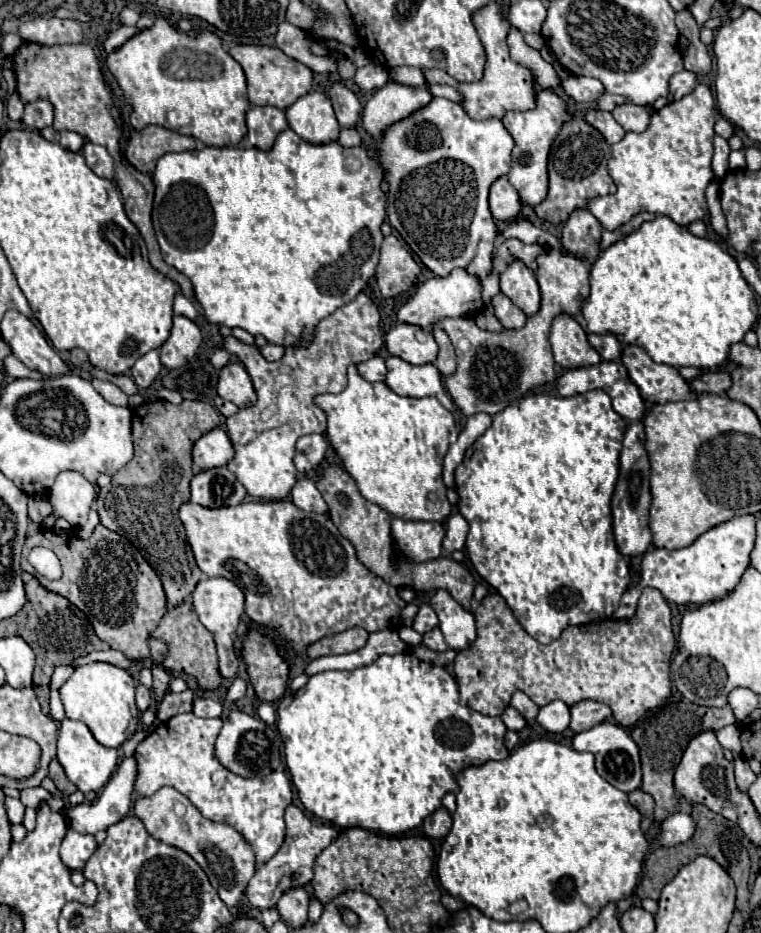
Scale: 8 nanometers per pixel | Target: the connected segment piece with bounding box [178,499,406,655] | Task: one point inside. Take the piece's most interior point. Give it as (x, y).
(298, 573)

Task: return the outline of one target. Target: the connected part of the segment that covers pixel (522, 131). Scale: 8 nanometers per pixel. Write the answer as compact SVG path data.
M542 89L542 91L538 93L538 97L536 97L536 107L534 107L532 111L510 111L510 113L506 113L506 115L502 117L502 123L506 125L508 133L514 137L514 143L516 143L516 147L514 147L514 151L512 151L512 169L510 169L510 173L508 173L508 179L510 179L510 183L514 185L514 189L520 193L522 203L534 207L534 205L538 205L538 203L542 203L542 201L546 199L546 193L548 193L548 155L550 155L550 145L552 145L554 137L560 133L560 127L562 127L566 121L570 121L572 117L574 117L574 115L570 113L568 103L566 103L560 95L556 95L552 89Z

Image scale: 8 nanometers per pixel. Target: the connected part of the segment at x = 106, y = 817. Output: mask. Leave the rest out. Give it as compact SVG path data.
M134 757L122 759L116 773L108 781L108 785L102 787L100 795L94 801L86 801L86 803L66 809L68 825L72 829L78 829L80 833L94 835L94 833L118 823L130 809L134 777L136 777Z

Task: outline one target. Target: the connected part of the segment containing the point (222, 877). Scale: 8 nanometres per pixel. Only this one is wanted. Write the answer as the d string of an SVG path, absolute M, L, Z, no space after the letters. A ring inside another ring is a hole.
M162 787L150 797L140 797L134 803L134 813L138 819L142 819L146 831L154 839L178 847L192 857L204 869L212 887L218 891L220 899L228 907L234 907L240 901L250 877L256 871L256 863L250 845L236 829L226 823L214 823L204 819L200 811L174 787Z

